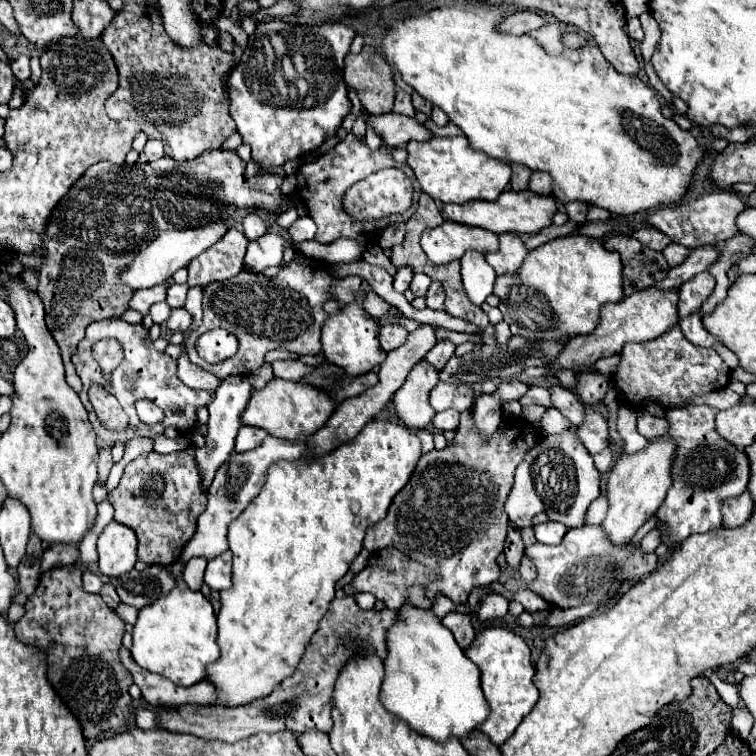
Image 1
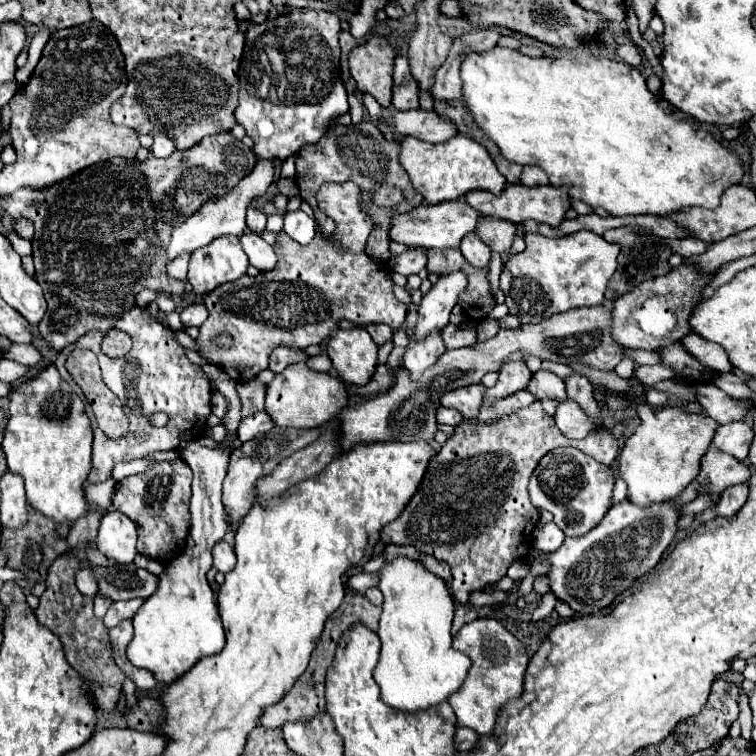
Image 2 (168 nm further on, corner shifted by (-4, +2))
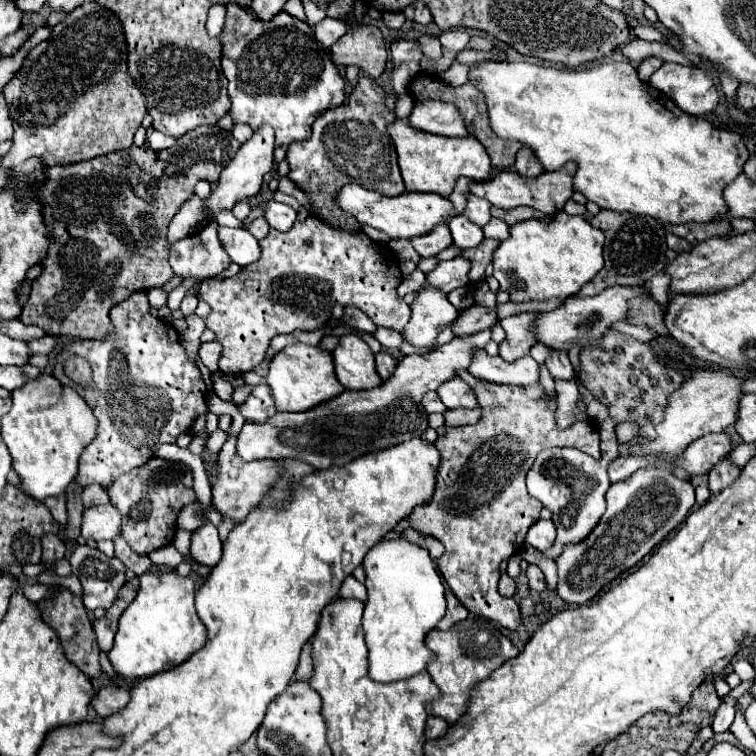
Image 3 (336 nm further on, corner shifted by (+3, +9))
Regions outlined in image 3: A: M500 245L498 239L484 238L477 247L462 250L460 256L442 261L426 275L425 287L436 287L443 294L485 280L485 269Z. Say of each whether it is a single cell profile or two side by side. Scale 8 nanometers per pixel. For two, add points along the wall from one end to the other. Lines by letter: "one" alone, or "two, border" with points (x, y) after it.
A: two, border (460, 255), (470, 262), (470, 268), (467, 272), (470, 284)

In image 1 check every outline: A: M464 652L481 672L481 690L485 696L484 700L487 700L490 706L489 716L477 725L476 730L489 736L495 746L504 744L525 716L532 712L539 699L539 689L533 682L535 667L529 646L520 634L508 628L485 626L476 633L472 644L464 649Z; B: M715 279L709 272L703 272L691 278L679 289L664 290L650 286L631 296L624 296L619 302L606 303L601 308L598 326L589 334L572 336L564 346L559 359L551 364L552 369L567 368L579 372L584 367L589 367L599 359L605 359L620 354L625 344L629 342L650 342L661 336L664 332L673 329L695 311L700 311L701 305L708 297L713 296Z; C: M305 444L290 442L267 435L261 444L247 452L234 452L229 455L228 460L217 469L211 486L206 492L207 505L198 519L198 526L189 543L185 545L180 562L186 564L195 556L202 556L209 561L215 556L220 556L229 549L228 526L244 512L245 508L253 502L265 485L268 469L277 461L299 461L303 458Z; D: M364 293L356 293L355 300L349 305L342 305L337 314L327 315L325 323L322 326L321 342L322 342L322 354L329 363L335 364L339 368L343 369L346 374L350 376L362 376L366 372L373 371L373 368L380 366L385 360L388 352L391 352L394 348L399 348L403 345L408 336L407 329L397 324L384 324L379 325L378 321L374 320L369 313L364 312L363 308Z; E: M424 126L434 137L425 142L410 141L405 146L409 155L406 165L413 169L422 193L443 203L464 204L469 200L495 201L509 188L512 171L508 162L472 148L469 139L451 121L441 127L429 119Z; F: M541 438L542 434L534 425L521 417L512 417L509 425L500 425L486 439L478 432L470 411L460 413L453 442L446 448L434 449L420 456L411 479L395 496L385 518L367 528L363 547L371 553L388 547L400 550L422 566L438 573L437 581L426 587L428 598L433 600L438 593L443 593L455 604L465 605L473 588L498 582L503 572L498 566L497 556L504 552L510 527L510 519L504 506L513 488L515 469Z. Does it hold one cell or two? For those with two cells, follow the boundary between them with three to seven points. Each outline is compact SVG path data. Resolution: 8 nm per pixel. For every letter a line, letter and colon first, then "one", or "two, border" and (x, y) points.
A: one
B: two, border (678, 289), (677, 315), (680, 318)
C: one
D: two, border (380, 325), (377, 329), (378, 343), (386, 353)
E: two, border (461, 133), (447, 136), (434, 137)
F: one

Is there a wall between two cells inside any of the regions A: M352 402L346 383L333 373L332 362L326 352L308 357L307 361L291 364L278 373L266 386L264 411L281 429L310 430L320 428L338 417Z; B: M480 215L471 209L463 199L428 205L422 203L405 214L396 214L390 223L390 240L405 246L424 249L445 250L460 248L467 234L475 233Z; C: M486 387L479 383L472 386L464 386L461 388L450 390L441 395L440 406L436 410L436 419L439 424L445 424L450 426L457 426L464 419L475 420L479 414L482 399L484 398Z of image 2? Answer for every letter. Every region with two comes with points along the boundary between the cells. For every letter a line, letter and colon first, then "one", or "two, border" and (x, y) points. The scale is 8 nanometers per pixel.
A: two, border (304, 364), (315, 371), (332, 372)
B: one
C: two, border (440, 405), (454, 408), (464, 418)

